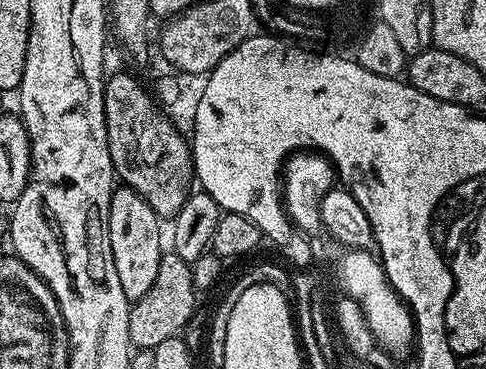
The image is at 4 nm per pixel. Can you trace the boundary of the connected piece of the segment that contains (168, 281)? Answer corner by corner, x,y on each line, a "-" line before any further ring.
173,252
164,253
157,268
157,278
153,280
149,292
130,303
129,340
132,347
154,350
157,344
161,344
161,340
176,337
180,333
179,329
190,320
197,296
191,269
185,260
181,260
181,256

